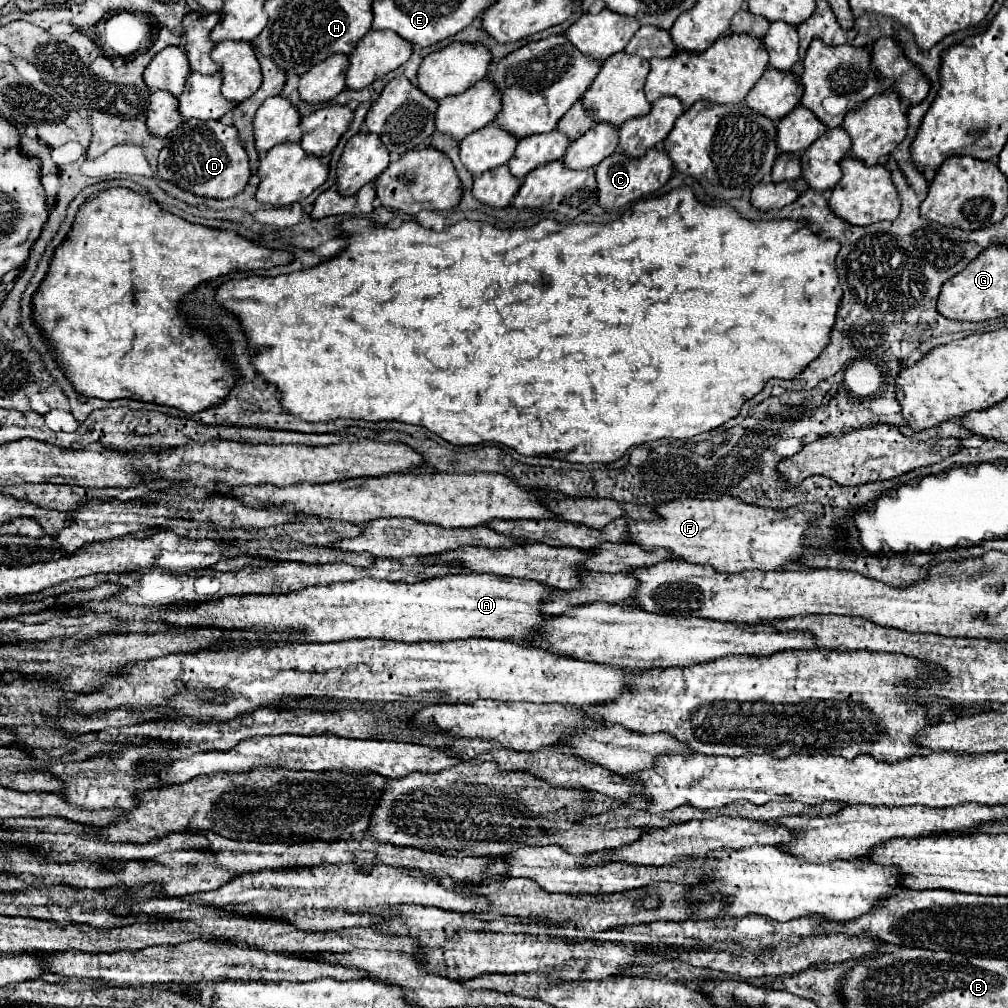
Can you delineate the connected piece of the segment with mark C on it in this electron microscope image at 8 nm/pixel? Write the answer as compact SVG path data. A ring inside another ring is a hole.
M649 149L643 157L627 157L623 153L611 153L605 157L597 167L597 187L599 187L599 205L607 211L617 211L641 197L651 195L653 191L661 189L673 173L673 163L665 151Z

